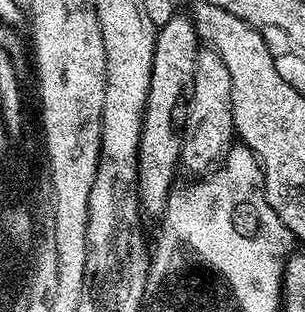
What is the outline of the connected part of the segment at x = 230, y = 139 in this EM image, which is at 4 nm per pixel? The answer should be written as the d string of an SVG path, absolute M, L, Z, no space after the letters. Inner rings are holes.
M219 58L213 63L204 62L197 62L194 69L194 89L188 102L188 120L184 126L182 152L183 166L188 166L192 171L200 171L196 173L204 173L215 168L234 143L230 69L226 69L226 61Z

